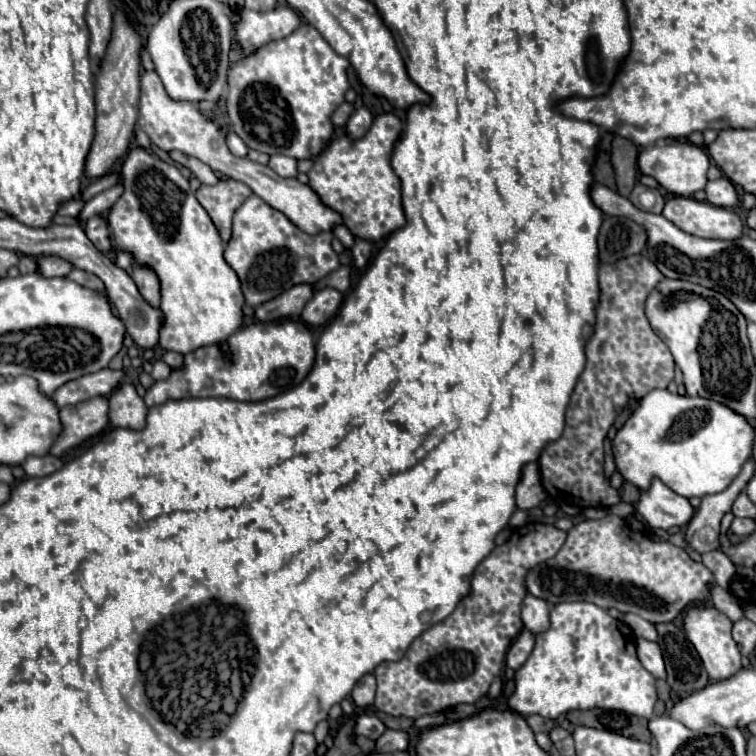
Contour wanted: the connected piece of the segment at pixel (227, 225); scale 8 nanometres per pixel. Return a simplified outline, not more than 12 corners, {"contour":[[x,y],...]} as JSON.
{"contour":[[236,179],[202,185],[196,199],[224,241],[252,189]]}

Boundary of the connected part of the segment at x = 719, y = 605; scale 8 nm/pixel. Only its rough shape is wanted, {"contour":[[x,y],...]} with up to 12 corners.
{"contour":[[710,587],[712,605],[732,621],[742,619],[742,607],[728,589]]}

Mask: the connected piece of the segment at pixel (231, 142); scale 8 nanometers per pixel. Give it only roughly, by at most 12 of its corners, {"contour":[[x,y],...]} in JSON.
{"contour":[[228,133],[226,143],[232,155],[246,157],[246,143],[234,133]]}

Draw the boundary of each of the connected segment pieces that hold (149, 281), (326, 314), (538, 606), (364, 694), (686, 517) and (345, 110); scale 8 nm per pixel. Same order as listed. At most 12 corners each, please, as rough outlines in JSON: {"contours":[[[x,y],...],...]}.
{"contours":[[[136,265],[140,295],[152,307],[160,303],[160,283],[150,269]],[[332,287],[316,291],[302,319],[324,325],[338,313],[342,293]],[[524,597],[524,629],[534,635],[550,627],[546,601]],[[368,673],[352,689],[356,707],[370,707],[376,695],[374,675]],[[660,479],[640,493],[636,511],[652,529],[684,527],[690,501]],[[342,103],[332,115],[336,127],[348,121],[354,103]]]}

